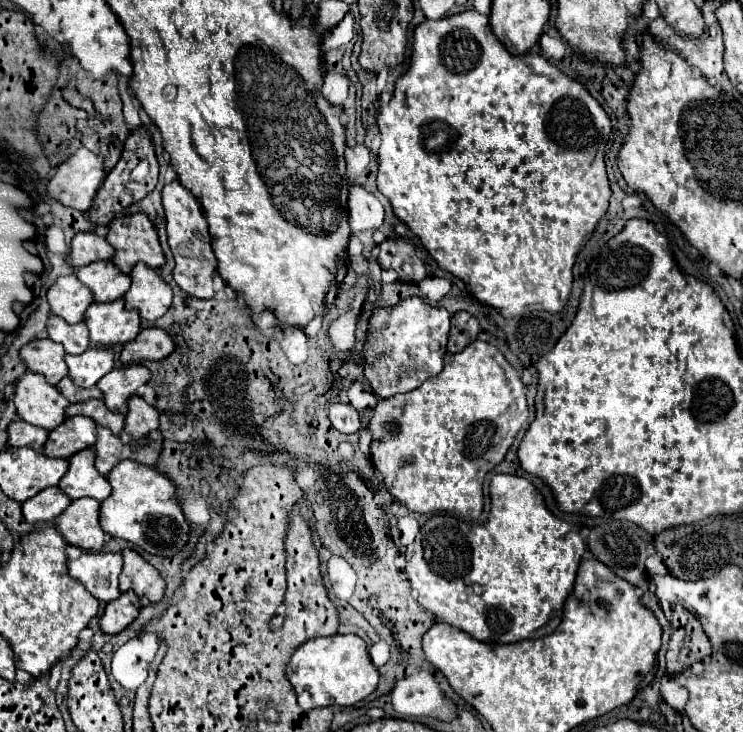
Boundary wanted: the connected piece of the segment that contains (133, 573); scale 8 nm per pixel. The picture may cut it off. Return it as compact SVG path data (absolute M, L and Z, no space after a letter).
M122 550L124 556L124 570L120 574L120 592L134 590L140 598L148 602L160 602L164 598L166 582L162 580L160 572L148 564L138 552Z

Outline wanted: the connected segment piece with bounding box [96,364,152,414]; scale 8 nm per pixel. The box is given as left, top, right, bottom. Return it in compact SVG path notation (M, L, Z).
M142 364L120 366L108 372L96 386L104 392L104 402L110 412L128 412L128 398L136 394L136 388L150 380L150 370Z

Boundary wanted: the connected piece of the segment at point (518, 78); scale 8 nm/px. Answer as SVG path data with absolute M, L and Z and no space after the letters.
M466 10L442 20L424 20L414 28L412 56L406 72L396 80L392 100L378 114L382 144L378 150L378 190L390 200L394 214L420 238L436 264L464 280L472 296L488 306L494 306L504 318L516 318L532 310L560 312L572 288L572 266L576 254L592 236L594 226L606 214L610 202L610 184L604 166L606 142L610 136L610 118L590 92L576 80L568 78L540 54L512 56L504 44L492 34L488 16Z

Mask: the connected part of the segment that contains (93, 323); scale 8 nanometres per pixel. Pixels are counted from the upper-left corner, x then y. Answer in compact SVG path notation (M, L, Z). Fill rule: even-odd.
M122 298L106 304L90 304L84 322L90 330L90 342L96 346L126 344L140 332L138 310L126 310Z

